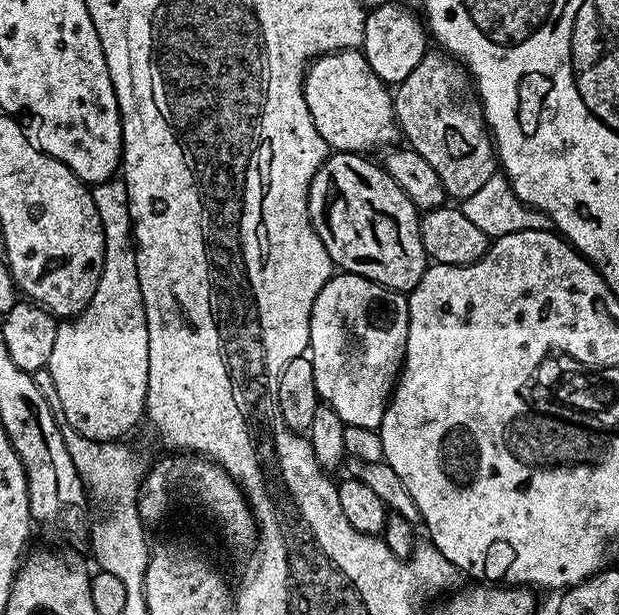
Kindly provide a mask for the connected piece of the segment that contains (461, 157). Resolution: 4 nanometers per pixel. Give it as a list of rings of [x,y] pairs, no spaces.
[[[435,50],[425,53],[422,61],[418,61],[414,73],[410,73],[410,77],[406,77],[395,88],[392,114],[396,116],[399,134],[408,138],[405,139],[407,146],[420,154],[434,168],[434,173],[438,173],[438,181],[442,181],[445,196],[452,201],[462,201],[466,197],[474,197],[474,193],[478,193],[478,189],[482,189],[482,185],[486,185],[486,181],[497,174],[496,148],[488,124],[484,121],[480,100],[472,96],[465,68],[455,58]]]

